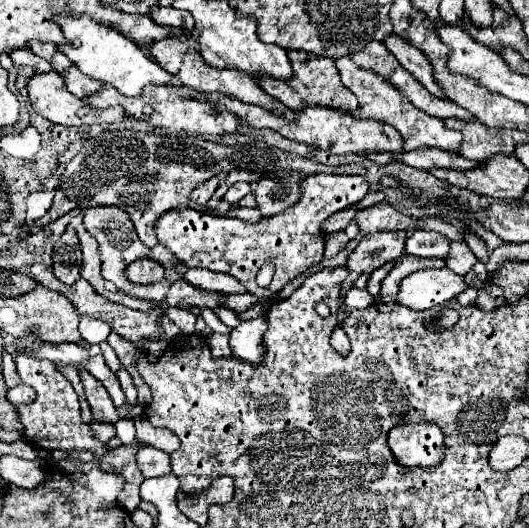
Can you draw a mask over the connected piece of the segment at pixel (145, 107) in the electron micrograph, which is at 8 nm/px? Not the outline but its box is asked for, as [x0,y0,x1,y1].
[85,85,241,135]

